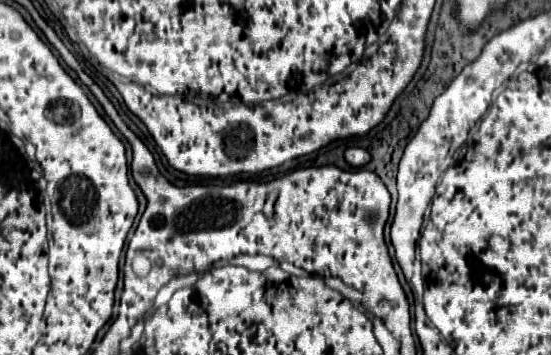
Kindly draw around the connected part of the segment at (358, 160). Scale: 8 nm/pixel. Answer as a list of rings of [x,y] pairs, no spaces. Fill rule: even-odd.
[[[349,148],[349,150],[345,152],[345,160],[347,160],[351,166],[361,168],[361,166],[365,166],[365,164],[371,162],[371,154],[369,154],[367,150],[363,150],[363,148]]]

